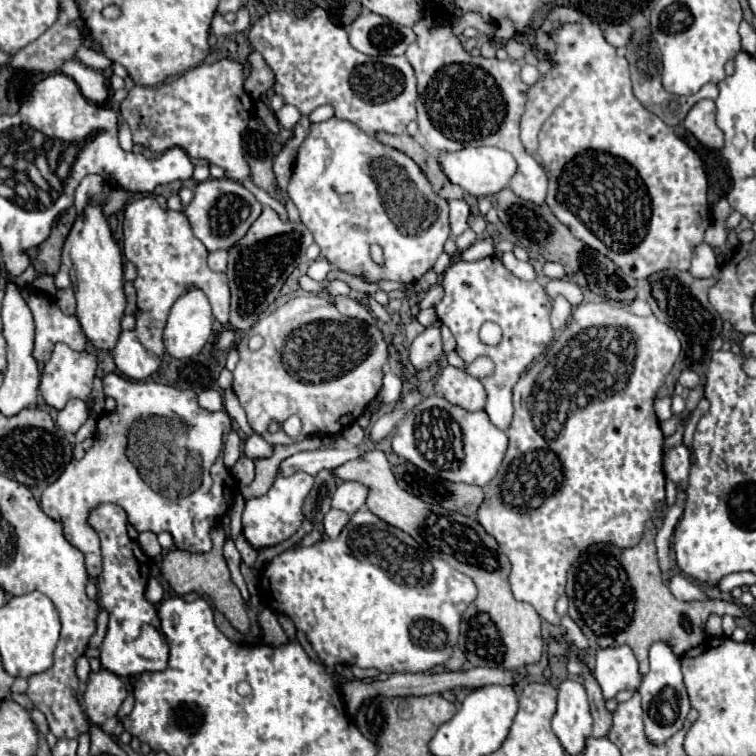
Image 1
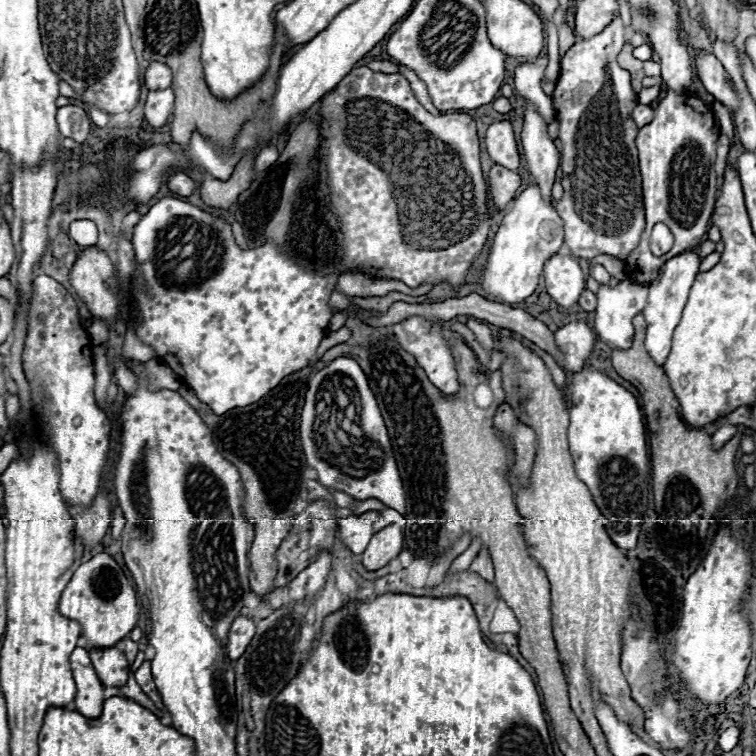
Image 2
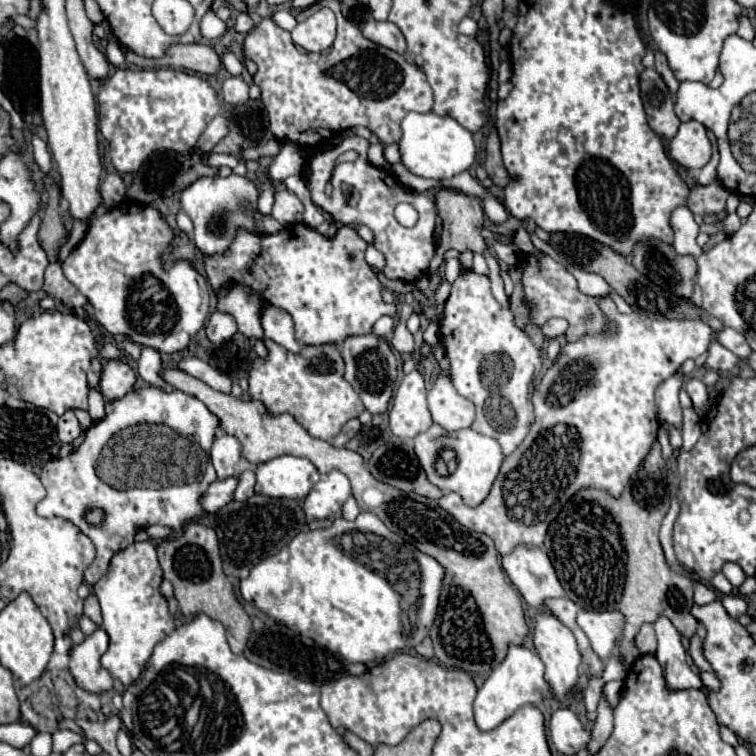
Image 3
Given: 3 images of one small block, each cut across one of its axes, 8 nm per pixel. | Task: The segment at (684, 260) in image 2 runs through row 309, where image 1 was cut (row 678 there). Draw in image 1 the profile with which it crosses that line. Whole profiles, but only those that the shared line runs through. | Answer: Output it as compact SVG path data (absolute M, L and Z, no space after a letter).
M654 642L650 648L650 670L644 676L642 686L638 688L642 694L642 710L644 710L644 732L650 744L660 746L668 738L672 738L686 720L690 712L690 700L686 694L686 686L682 680L680 658L674 654L672 646L666 642Z

